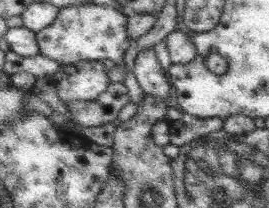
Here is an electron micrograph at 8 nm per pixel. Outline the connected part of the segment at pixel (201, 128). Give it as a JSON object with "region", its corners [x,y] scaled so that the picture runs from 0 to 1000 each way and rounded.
{"region":[[[680,543],[669,572],[632,582],[632,606],[636,692],[673,712],[688,692],[825,625],[836,611],[836,572],[751,567]]]}

